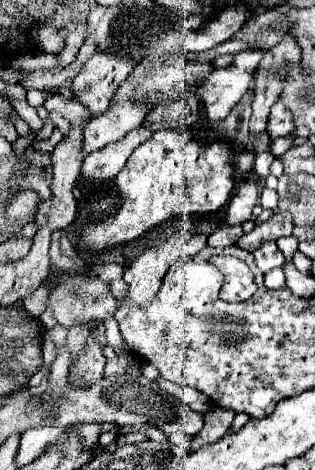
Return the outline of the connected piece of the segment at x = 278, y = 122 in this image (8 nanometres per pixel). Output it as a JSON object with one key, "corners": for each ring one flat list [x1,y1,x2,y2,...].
{"corners":[[277,101,271,107,271,115,269,115,269,123,267,123,267,133,271,139,281,137,281,135,289,135,293,131,293,117,291,113,285,109,285,105,281,101]]}

